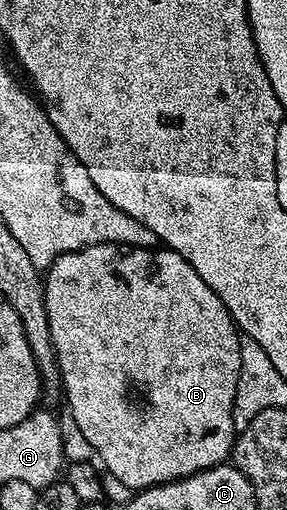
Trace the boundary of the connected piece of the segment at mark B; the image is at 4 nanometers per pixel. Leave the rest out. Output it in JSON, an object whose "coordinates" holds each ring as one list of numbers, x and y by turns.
{"coordinates":[[98,243,80,251,70,251,58,255,51,266,46,268,43,284,44,305,48,311,48,323,51,330,52,345,55,347,55,359,59,363,62,379,62,394,67,397,67,407,71,410,71,419,83,439,99,454,107,471,123,487,146,489,159,487,162,483,176,483,178,479,187,479,198,471,208,471,210,467,226,464,232,458,237,432,233,421,233,405,237,393,237,377,241,373,241,342,232,315,225,309,221,297,197,277,197,269,185,261,175,251,166,249,148,249,145,247,116,246,114,243]]}

